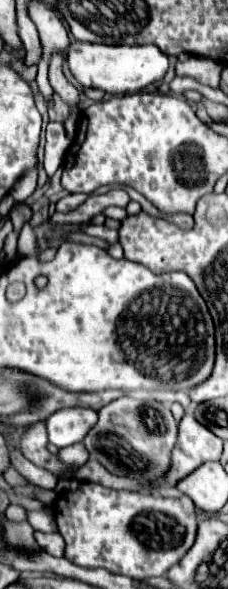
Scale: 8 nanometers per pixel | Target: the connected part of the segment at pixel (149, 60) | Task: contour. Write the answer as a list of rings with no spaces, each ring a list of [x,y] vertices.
[[[73,40],[69,44],[69,68],[71,68],[71,74],[77,78],[77,82],[81,86],[87,86],[87,88],[99,88],[107,94],[135,94],[135,92],[141,92],[143,88],[147,88],[149,84],[157,84],[165,78],[167,74],[167,54],[157,50],[157,46],[153,44],[147,44],[147,46],[107,46],[107,44],[89,44],[89,42],[77,42]]]

